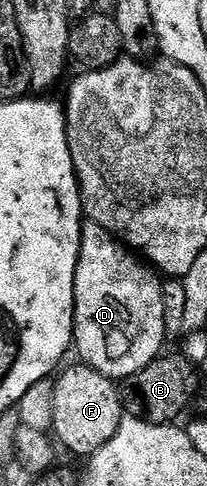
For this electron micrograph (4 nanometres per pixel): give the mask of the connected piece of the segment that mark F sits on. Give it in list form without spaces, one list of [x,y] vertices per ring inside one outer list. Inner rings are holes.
[[[66,366],[56,376],[52,434],[62,448],[65,446],[77,455],[91,457],[99,449],[103,449],[103,445],[107,445],[111,437],[115,437],[123,418],[123,404],[118,384],[114,380],[108,379],[93,367],[76,366]]]

